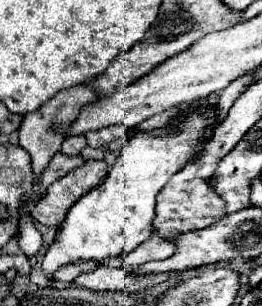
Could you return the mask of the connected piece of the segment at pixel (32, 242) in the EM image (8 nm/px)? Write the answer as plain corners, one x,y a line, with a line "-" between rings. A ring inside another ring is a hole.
21,216
19,226
21,226
21,230
19,230
19,246
21,246
23,254
25,256
37,254
37,250
41,248
41,234
33,226
33,218
31,216

